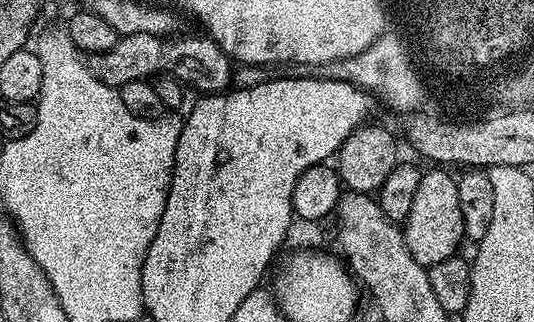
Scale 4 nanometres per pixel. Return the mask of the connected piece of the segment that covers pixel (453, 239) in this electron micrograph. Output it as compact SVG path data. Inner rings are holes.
M441 166L430 167L430 172L426 171L419 182L419 190L415 190L415 199L411 202L411 214L403 222L403 231L407 250L411 250L411 258L415 262L426 266L432 266L443 262L447 258L458 255L461 240L466 239L465 227L463 226L463 210L459 210L459 190L456 179L448 176L446 169Z

